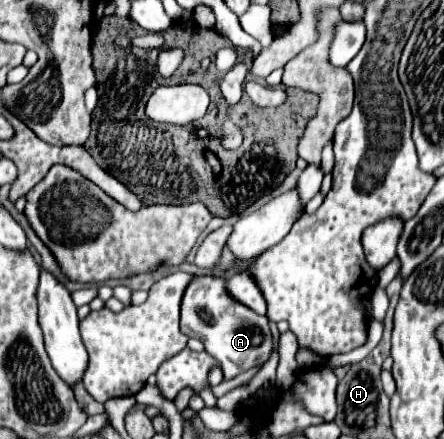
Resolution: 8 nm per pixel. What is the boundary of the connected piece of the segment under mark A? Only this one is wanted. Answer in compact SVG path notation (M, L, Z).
M196 275L190 281L182 297L180 329L188 337L196 337L204 343L206 351L220 363L224 379L232 379L258 363L266 363L272 351L272 335L268 329L268 317L258 315L250 307L236 301L226 291L224 277Z

